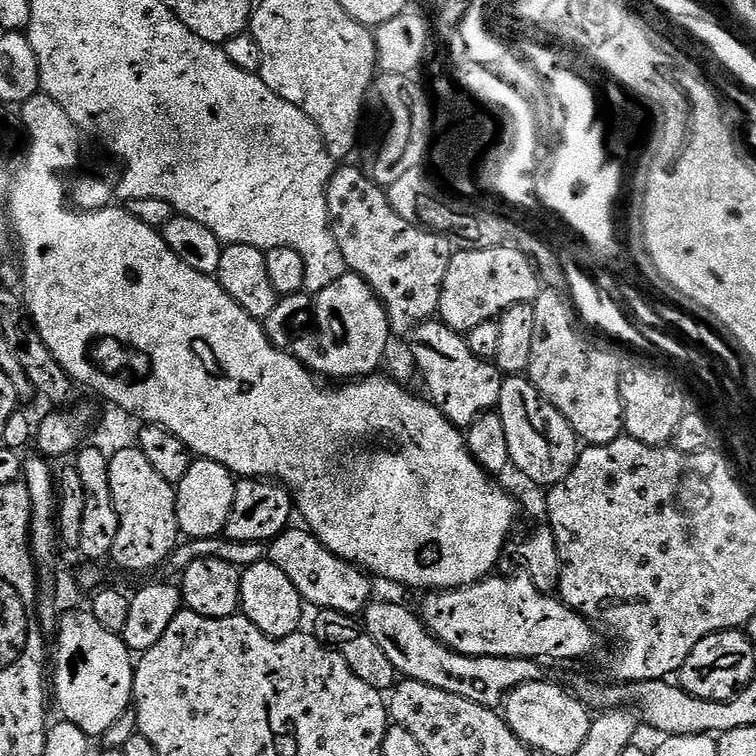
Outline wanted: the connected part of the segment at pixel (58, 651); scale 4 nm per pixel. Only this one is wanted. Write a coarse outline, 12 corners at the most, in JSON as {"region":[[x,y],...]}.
{"region":[[90,610],[59,617],[54,704],[100,738],[132,704],[134,656]]}

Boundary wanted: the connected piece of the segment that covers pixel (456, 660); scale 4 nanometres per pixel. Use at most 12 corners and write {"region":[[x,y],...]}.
{"region":[[378,600],[362,624],[401,677],[499,709],[541,679],[523,656],[467,656],[406,605]]}

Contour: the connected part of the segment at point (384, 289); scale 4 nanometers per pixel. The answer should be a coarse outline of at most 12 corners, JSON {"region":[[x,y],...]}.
{"region":[[363,167],[326,194],[345,269],[393,333],[437,315],[447,235],[420,228]]}

